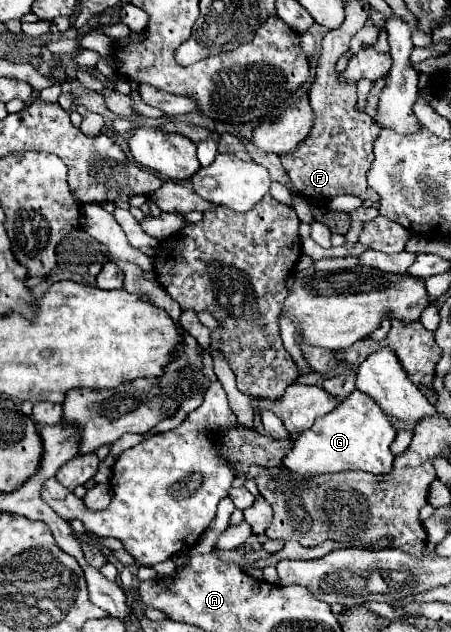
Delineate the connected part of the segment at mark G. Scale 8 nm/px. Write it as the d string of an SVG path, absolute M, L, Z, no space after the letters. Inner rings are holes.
M354 391L344 399L344 403L338 405L336 411L320 417L314 421L314 425L300 433L300 437L294 441L292 451L286 455L284 465L298 475L318 475L318 473L338 473L338 471L348 471L348 469L360 469L368 471L374 475L388 473L392 469L394 455L390 451L392 441L396 439L396 427L370 399L370 395L362 391Z

